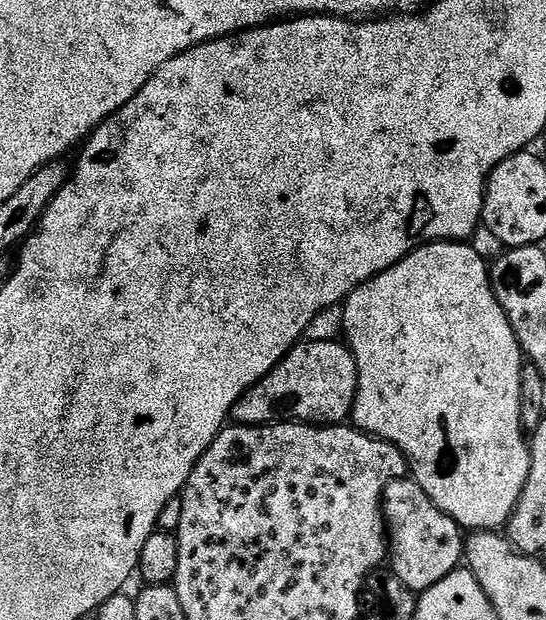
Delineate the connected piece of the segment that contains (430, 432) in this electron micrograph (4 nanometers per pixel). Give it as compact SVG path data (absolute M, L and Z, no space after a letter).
M439 242L424 244L415 248L400 262L393 264L378 276L364 282L351 296L347 296L341 305L344 318L345 343L348 345L358 367L358 393L354 399L352 413L353 427L386 440L401 450L406 457L409 475L428 494L428 498L441 512L448 514L463 530L498 530L509 525L510 516L518 504L520 494L528 482L530 473L530 445L527 433L522 427L520 414L520 390L522 389L522 369L524 355L521 344L505 316L504 310L497 301L491 284L491 269L487 261L476 254L473 246L466 242Z

